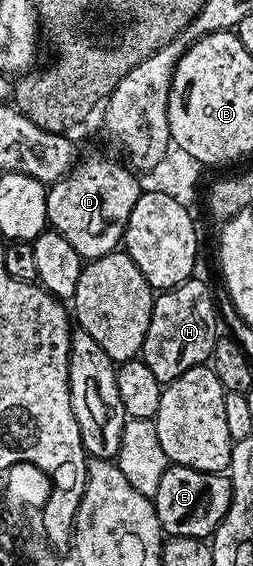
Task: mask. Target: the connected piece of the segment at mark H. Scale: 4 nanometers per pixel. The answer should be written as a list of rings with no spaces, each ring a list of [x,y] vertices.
[[[199,276],[190,277],[169,290],[159,291],[152,300],[150,328],[146,328],[146,340],[142,344],[139,357],[162,384],[172,382],[182,376],[182,372],[190,372],[190,368],[205,365],[211,359],[218,337],[216,322],[218,326],[218,302],[212,299],[211,288]]]

